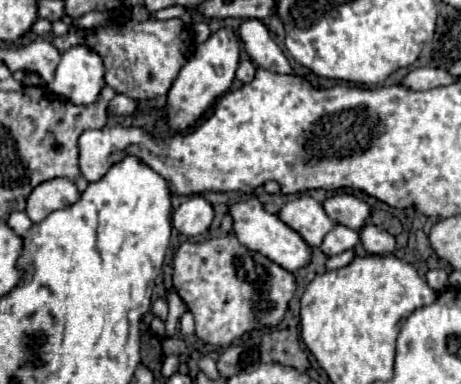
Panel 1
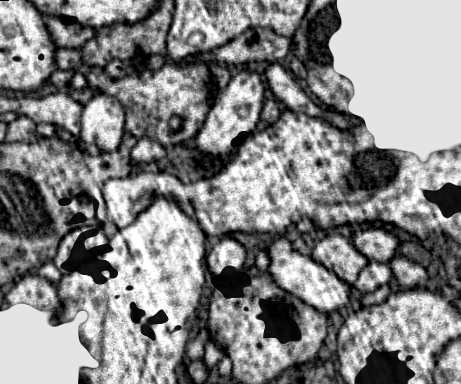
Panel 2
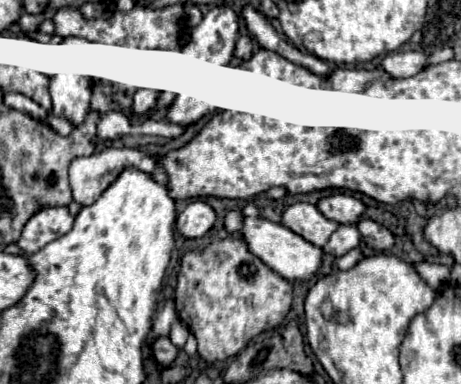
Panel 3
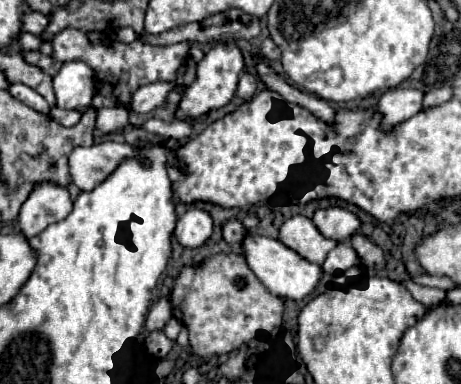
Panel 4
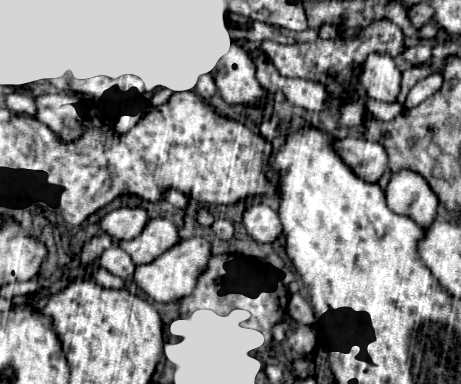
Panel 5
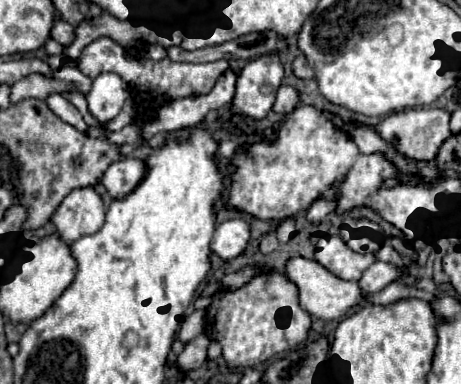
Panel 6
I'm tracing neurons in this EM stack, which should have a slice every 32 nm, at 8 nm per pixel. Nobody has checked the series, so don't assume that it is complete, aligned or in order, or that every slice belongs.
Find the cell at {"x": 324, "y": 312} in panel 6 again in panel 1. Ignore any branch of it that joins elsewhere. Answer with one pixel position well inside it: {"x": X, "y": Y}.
{"x": 261, "y": 232}

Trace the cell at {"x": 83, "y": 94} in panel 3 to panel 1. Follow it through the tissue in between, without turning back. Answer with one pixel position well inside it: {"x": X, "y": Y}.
{"x": 80, "y": 77}

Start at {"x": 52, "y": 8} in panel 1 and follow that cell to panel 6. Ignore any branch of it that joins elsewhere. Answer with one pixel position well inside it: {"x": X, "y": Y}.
{"x": 62, "y": 32}

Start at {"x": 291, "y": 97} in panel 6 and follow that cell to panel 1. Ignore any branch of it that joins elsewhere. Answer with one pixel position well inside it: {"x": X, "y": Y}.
{"x": 246, "y": 71}

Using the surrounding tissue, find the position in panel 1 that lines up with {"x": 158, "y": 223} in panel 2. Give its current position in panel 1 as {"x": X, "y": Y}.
{"x": 129, "y": 176}

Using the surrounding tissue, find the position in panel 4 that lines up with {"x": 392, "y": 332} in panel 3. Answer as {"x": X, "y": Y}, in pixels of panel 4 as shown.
{"x": 384, "y": 343}

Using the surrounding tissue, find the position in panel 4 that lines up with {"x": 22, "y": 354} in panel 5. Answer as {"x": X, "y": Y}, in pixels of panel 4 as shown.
{"x": 439, "y": 349}

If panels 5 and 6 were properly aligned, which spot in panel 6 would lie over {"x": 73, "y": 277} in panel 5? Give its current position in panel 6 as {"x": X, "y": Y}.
{"x": 418, "y": 292}

